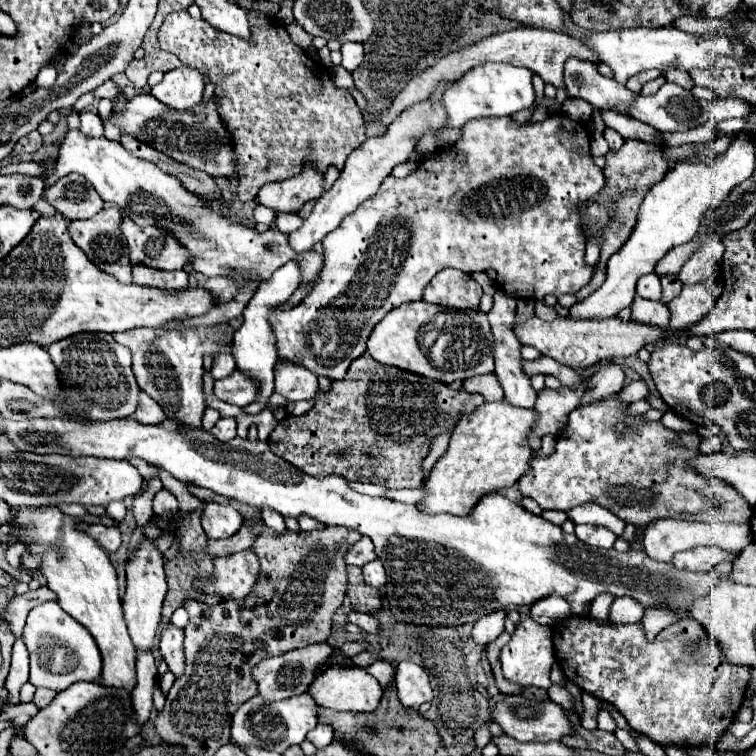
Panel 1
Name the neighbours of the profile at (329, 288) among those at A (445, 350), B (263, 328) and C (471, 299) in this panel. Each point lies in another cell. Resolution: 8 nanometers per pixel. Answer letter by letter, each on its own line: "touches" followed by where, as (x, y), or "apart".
A: touches (383, 316)
B: touches (274, 333)
C: touches (440, 271)

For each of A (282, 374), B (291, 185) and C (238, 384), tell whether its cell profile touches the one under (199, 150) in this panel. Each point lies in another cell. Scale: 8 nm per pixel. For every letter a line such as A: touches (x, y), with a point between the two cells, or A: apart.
A: apart
B: apart
C: apart

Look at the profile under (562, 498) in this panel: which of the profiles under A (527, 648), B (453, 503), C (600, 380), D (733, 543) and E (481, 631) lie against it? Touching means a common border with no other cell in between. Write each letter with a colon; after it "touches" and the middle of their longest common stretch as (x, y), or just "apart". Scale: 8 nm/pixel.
A: apart
B: touches (527, 472)
C: touches (600, 399)
D: touches (672, 518)
E: apart

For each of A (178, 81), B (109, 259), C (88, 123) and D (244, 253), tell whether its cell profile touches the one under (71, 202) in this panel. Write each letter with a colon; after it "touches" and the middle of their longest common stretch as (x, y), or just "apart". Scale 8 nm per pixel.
A: apart
B: touches (91, 216)
C: apart
D: touches (86, 180)

